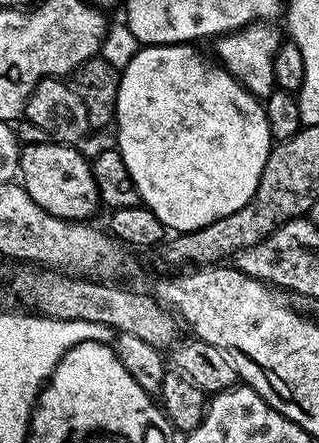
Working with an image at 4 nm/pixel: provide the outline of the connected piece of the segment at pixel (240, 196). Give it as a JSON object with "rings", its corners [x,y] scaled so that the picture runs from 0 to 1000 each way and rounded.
{"rings":[[[571,97],[520,102],[439,104],[426,124],[404,138],[373,174],[373,208],[367,210],[367,246],[361,248],[361,282],[367,289],[367,336],[392,363],[392,381],[404,381],[404,400],[417,400],[417,418],[429,418],[429,436],[445,465],[467,470],[511,501],[514,515],[539,524],[624,521],[643,508],[680,499],[693,490],[718,490],[718,481],[743,481],[793,445],[806,427],[806,409],[818,409],[818,391],[831,381],[831,363],[856,330],[850,293],[828,235],[803,217],[787,214],[752,192],[708,156],[683,140],[646,133],[611,117],[614,108]]]}

